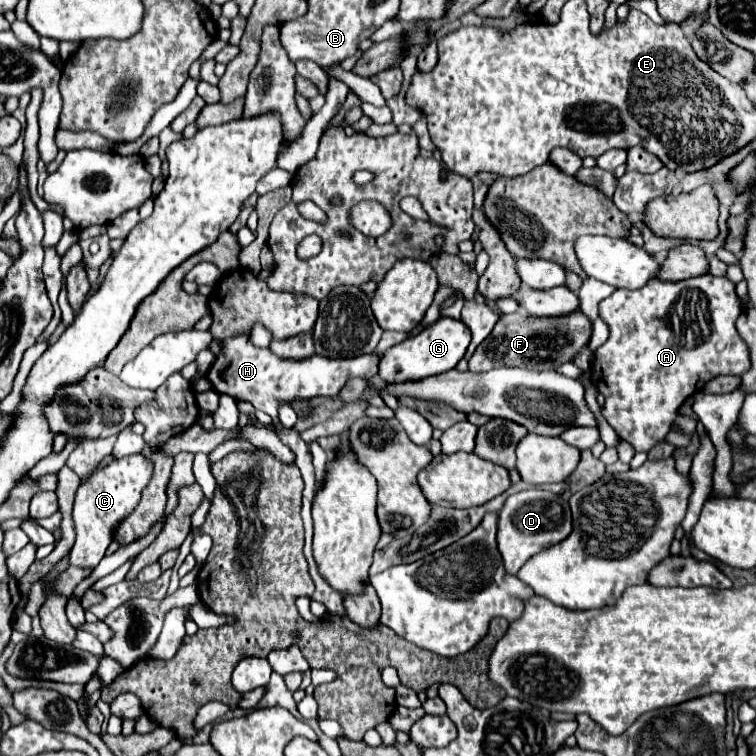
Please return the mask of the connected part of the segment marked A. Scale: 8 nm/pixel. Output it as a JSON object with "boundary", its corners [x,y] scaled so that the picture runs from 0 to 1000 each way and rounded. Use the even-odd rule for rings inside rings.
{"boundary":[[[929,362],[902,373],[876,373],[865,368],[844,384],[815,384],[794,399],[791,410],[794,421],[807,434],[807,444],[786,468],[780,500],[802,526],[796,550],[841,598],[857,598],[876,585],[899,534],[926,519],[934,505],[955,495],[981,497],[992,487],[989,460],[974,439],[974,423],[981,407],[976,402],[974,378],[960,365]]]}

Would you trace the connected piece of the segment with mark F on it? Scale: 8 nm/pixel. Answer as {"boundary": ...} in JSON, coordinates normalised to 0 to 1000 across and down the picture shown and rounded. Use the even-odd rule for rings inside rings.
{"boundary":[[[770,410],[733,418],[733,421],[712,421],[696,418],[688,413],[664,415],[656,426],[648,444],[630,460],[624,474],[619,476],[619,489],[627,495],[659,487],[659,484],[685,484],[701,489],[735,489],[738,484],[754,479],[778,452],[780,452],[780,423]]]}

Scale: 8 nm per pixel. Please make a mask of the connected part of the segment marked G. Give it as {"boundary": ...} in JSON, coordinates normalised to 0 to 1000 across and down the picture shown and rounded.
{"boundary":[[[582,418],[553,444],[537,447],[534,452],[508,466],[508,476],[503,476],[503,500],[508,505],[534,505],[534,503],[556,503],[561,497],[593,492],[614,474],[619,455],[622,455],[619,431],[611,423]]]}

